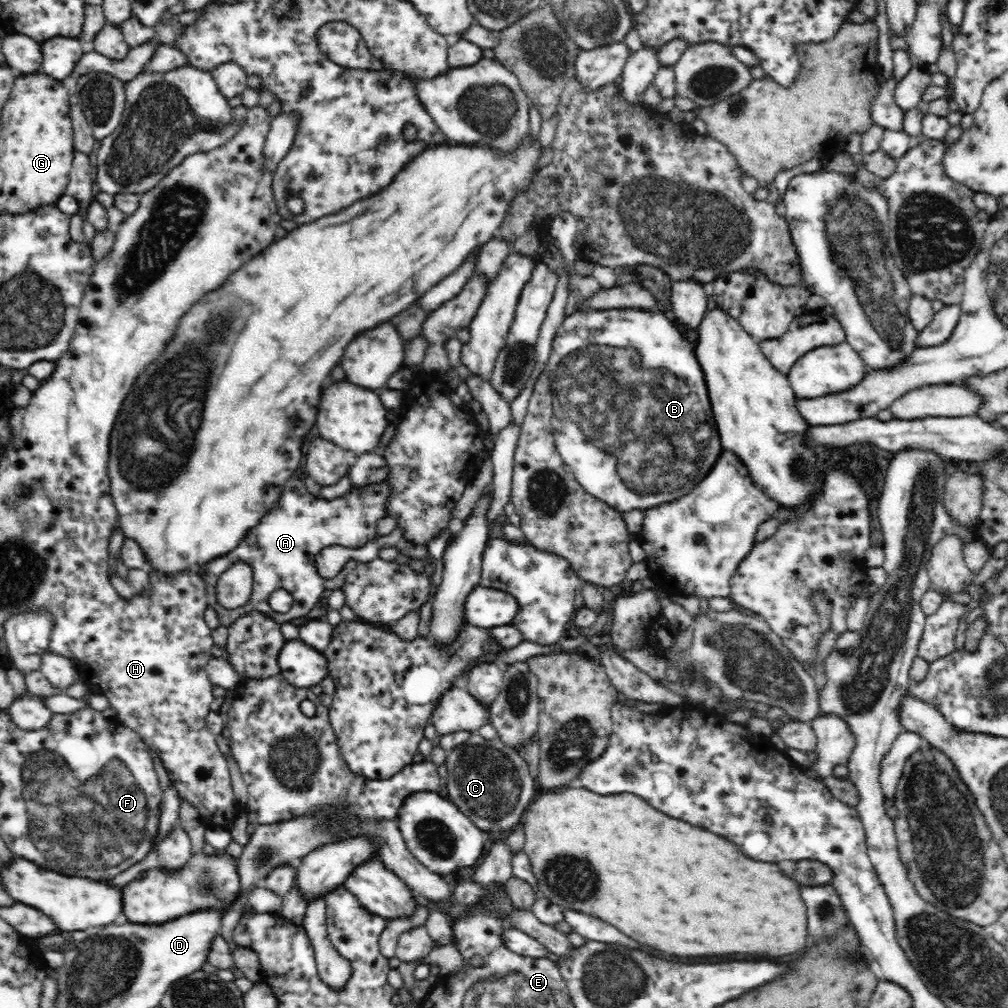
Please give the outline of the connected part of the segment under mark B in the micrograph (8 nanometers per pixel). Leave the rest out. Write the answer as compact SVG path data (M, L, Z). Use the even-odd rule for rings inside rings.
M613 307L613 308L610 308L610 309L608 309L608 310L599 310L599 309L597 309L597 311L596 311L596 312L594 312L594 313L592 313L592 314L584 314L584 312L582 312L582 310L577 310L577 311L576 311L576 312L575 312L575 313L574 313L574 314L572 314L572 315L571 315L571 316L568 316L568 317L567 317L567 318L566 318L566 319L565 319L565 320L564 320L564 321L563 321L563 322L562 322L562 323L561 323L561 324L560 324L560 327L559 327L559 328L558 328L558 331L557 331L557 332L556 332L556 335L555 335L555 338L554 338L554 339L553 339L553 344L552 344L552 347L551 347L551 356L550 356L550 357L549 357L549 362L548 362L548 363L547 363L547 366L546 366L546 373L547 373L547 376L548 376L548 379L550 379L550 383L551 383L551 388L552 388L552 392L554 392L554 394L555 394L555 398L554 398L554 400L553 400L553 402L554 402L554 415L553 415L553 417L552 417L552 422L551 422L551 425L552 425L552 426L553 426L553 436L554 436L554 437L555 437L555 447L556 447L556 448L557 448L557 452L558 452L558 453L559 453L559 455L560 455L560 456L561 456L561 458L562 458L562 461L564 461L564 463L565 463L565 464L566 464L566 465L567 465L567 466L568 466L568 467L569 467L569 469L570 469L570 470L571 470L571 471L572 471L572 474L574 474L574 476L575 476L575 477L576 477L576 480L577 480L577 481L578 481L578 482L579 482L579 483L580 483L580 484L581 484L581 486L582 486L582 488L584 488L584 489L585 489L585 492L586 492L586 493L590 493L590 494L591 494L591 495L592 495L592 496L595 496L595 497L596 497L596 498L599 498L599 499L600 499L600 500L603 500L603 501L604 501L604 502L606 502L606 504L608 504L608 505L610 505L610 507L612 507L612 508L613 508L613 509L614 509L614 510L616 510L616 512L618 512L618 513L627 513L627 512L628 512L628 511L631 511L631 510L636 510L636 509L640 509L640 510L642 510L642 511L643 511L643 510L646 510L646 509L648 509L648 508L652 508L652 506L658 506L658 504L662 504L662 502L670 502L670 500L672 500L672 498L678 498L678 496L676 496L676 494L680 494L680 496L684 496L684 494L688 494L688 492L690 492L690 491L691 491L691 490L692 490L692 489L693 489L693 488L694 488L694 487L695 487L695 486L696 486L696 485L697 485L697 484L698 484L698 483L699 483L699 482L702 482L702 480L704 480L704 477L705 477L705 476L706 476L706 474L708 474L708 471L710 471L710 470L711 470L711 469L712 469L712 468L713 468L713 467L714 467L714 466L715 466L715 465L716 465L716 462L717 462L717 461L718 461L718 460L719 460L719 457L720 457L720 456L721 456L721 453L722 453L722 452L723 452L723 448L722 448L722 445L721 445L721 440L720 440L720 439L719 439L719 434L718 434L718 431L717 431L717 426L716 426L716 424L714 424L714 420L713 420L713 413L712 413L712 412L710 412L710 404L709 404L709 393L708 393L708 388L707 388L707 386L706 386L706 385L705 385L705 376L704 376L704 373L703 373L703 372L701 372L701 368L700 368L700 366L699 366L699 365L698 365L698 363L697 363L697 359L696 359L696 356L695 356L695 355L694 355L694 354L693 354L693 347L692 347L692 346L691 346L691 340L690 340L690 339L688 339L688 338L684 338L684 336L682 336L682 334L680 334L680 332L679 332L679 328L676 328L676 326L674 326L674 324L673 324L673 323L672 323L672 322L671 322L671 321L670 321L670 320L669 320L669 319L668 319L668 318L667 318L667 317L666 317L666 316L665 316L665 315L664 315L664 314L662 314L662 313L659 313L659 312L658 312L658 311L652 311L652 310L647 310L647 309L646 309L646 308L642 308L642 307ZM620 466L622 466L622 468L626 468L626 470L628 470L628 472L626 472L626 474L628 474L628 476L626 476L626 474L624 474L624 472L618 472L618 470L620 470Z

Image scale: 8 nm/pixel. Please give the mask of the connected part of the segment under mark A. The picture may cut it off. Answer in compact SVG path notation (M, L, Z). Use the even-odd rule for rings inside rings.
M290 478L284 490L273 506L274 514L266 514L260 520L260 526L254 526L244 542L232 552L223 553L214 561L200 565L195 570L206 582L208 606L218 615L222 626L230 626L237 618L252 611L262 612L274 619L279 625L288 624L294 618L306 617L306 614L318 604L322 593L327 589L341 589L347 574L356 568L358 562L347 559L340 572L334 578L320 576L316 566L316 555L329 546L340 545L346 549L360 548L368 540L377 538L377 524L385 517L385 500L389 494L389 486L385 481L376 484L366 484L341 495L340 498L326 499L322 495L312 495L306 490L306 485L300 479ZM238 562L248 562L253 574L253 592L244 606L232 609L224 607L216 598L218 580L223 572ZM284 589L293 598L293 604L286 613L274 611L268 603L273 592Z

